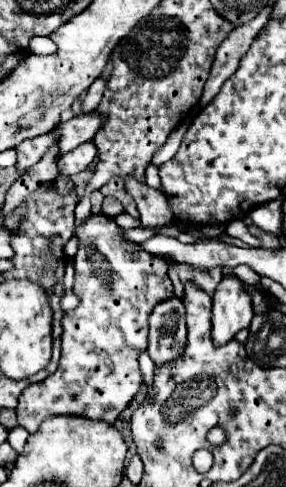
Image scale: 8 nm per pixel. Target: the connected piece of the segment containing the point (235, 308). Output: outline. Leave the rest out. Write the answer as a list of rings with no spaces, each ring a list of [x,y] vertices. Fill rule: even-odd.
[[[223,275],[219,287],[213,295],[213,343],[223,345],[237,335],[237,331],[249,327],[253,319],[253,299],[245,291],[245,283],[235,275]]]

